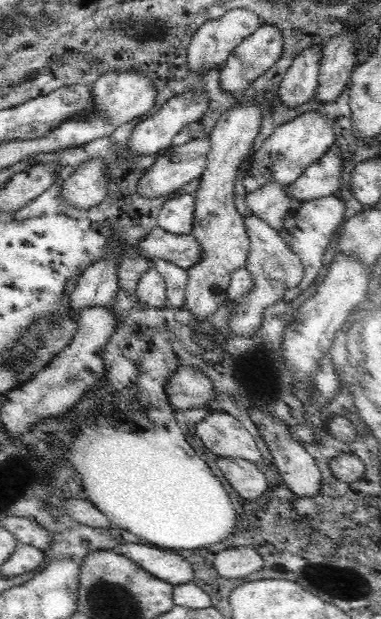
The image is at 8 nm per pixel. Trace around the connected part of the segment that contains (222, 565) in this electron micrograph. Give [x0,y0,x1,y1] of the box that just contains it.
[214,547,264,579]

